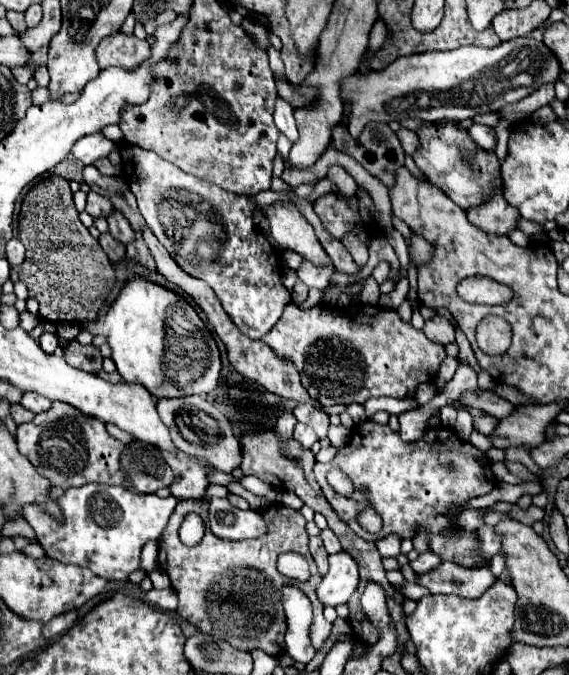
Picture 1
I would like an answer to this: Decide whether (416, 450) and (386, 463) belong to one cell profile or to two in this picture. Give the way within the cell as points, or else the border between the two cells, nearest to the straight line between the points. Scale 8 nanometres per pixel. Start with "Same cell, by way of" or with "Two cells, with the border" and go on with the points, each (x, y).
Same cell, by way of (386, 452)

